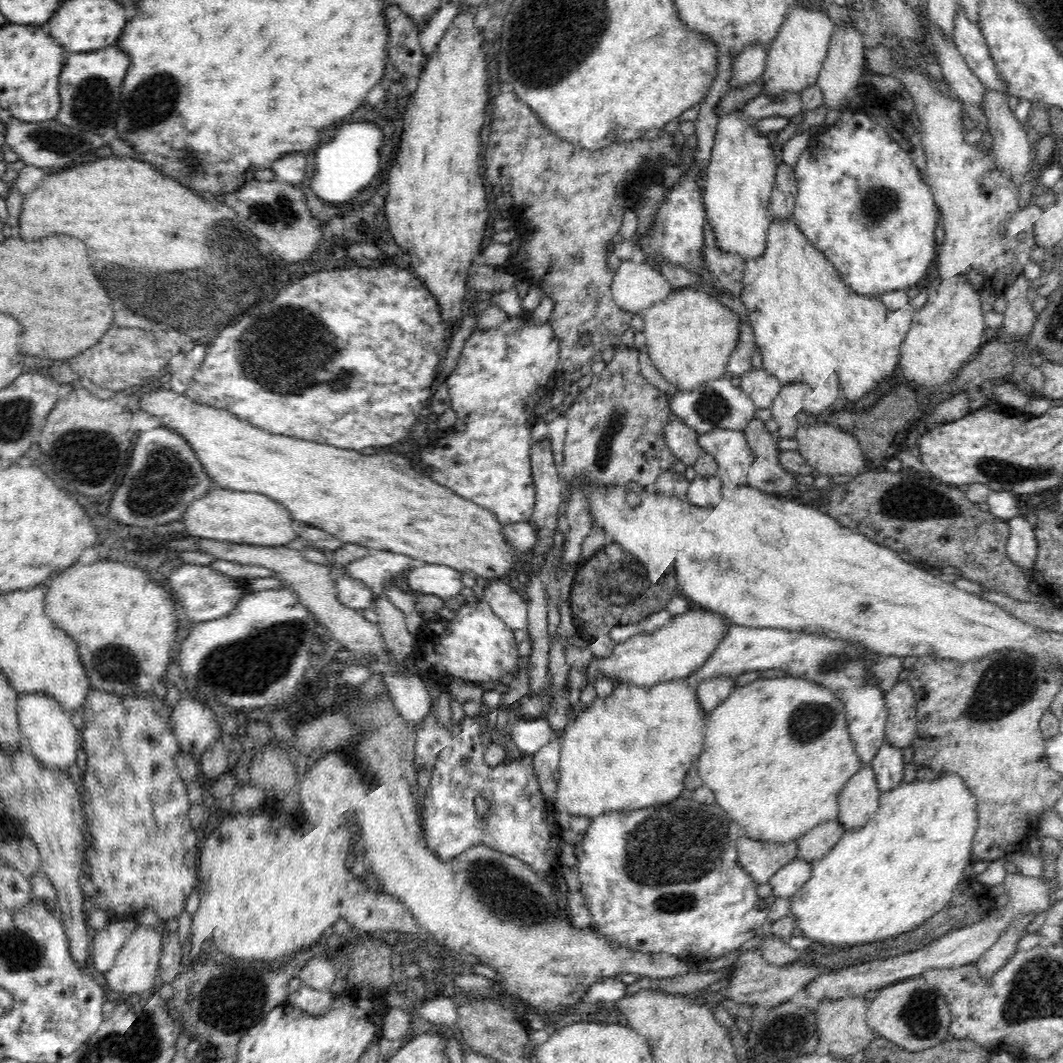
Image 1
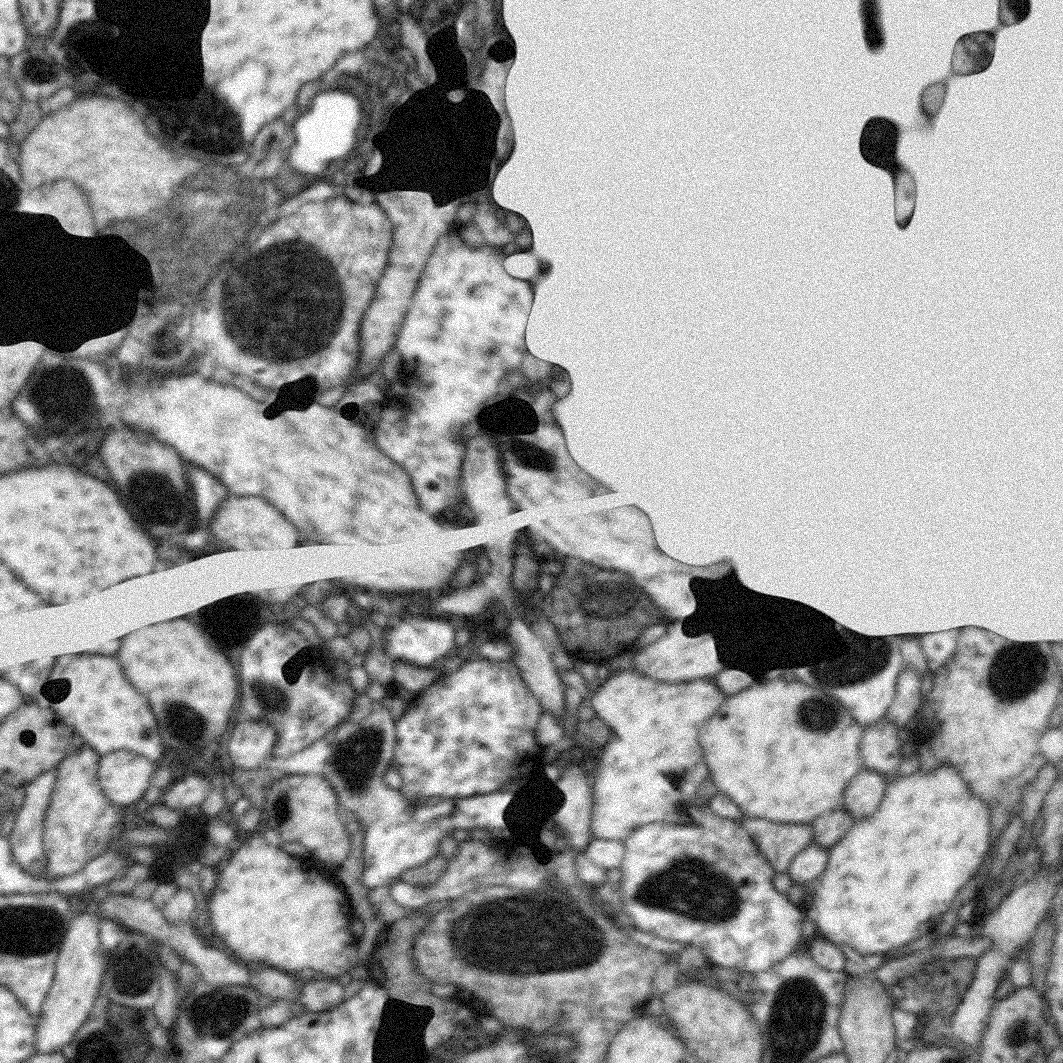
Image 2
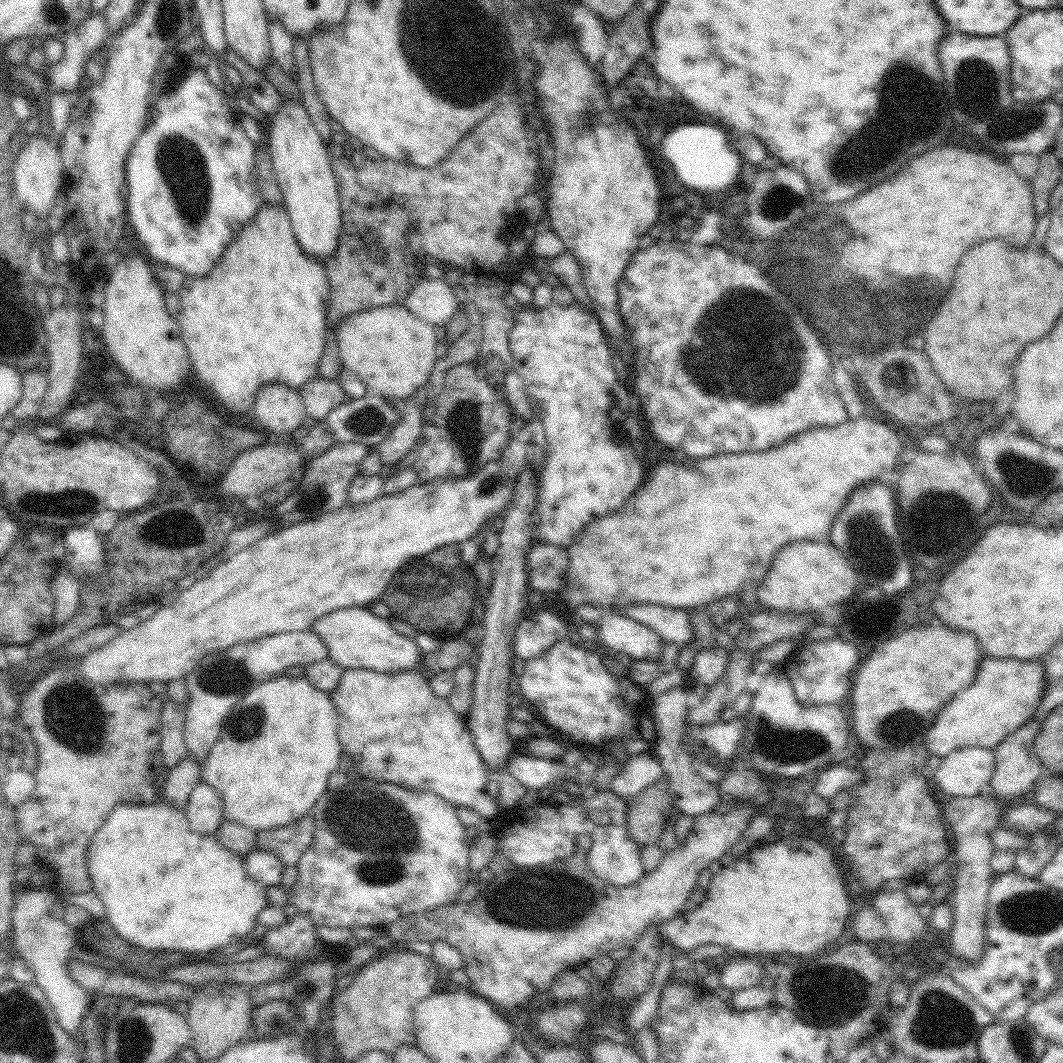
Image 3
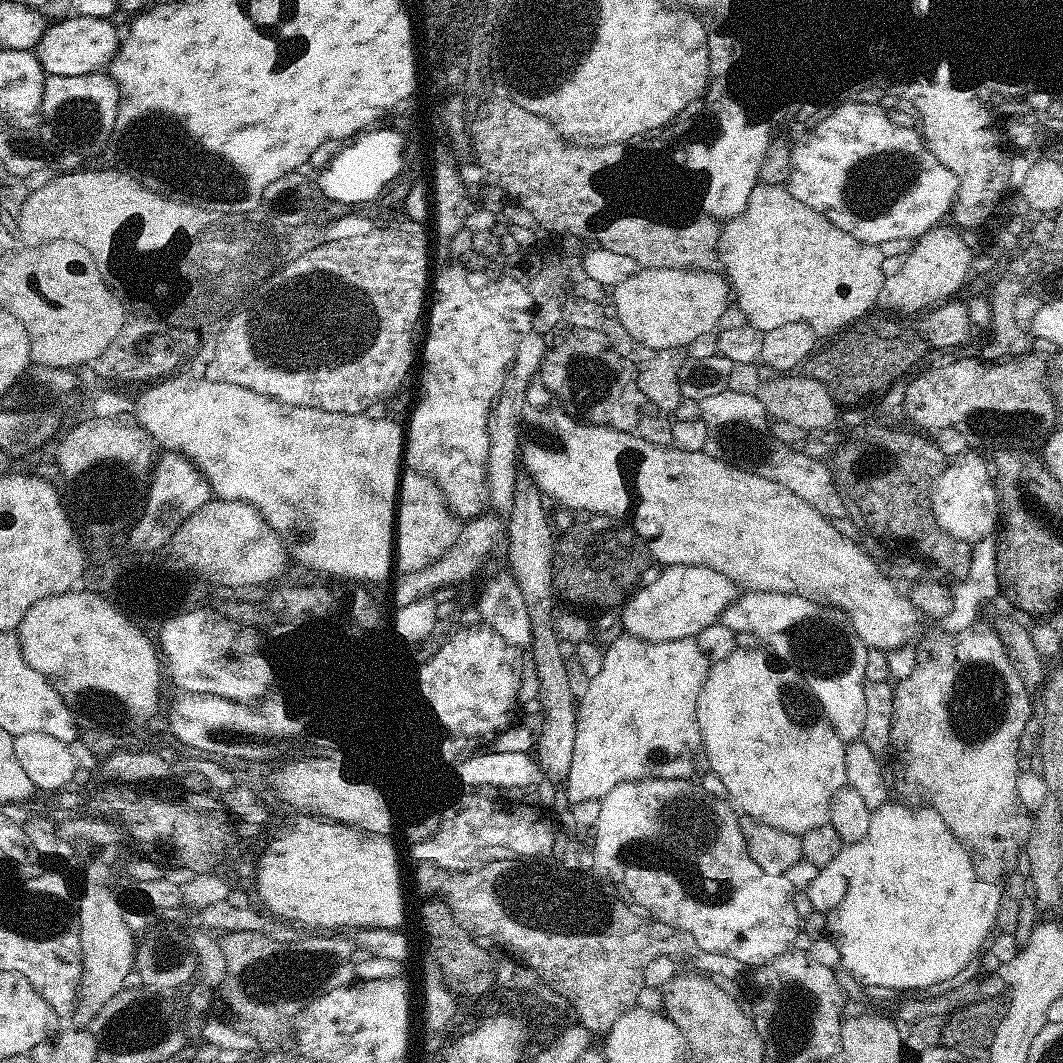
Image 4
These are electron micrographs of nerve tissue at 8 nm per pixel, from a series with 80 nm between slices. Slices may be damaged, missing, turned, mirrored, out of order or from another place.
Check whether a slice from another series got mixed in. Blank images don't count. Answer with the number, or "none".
none

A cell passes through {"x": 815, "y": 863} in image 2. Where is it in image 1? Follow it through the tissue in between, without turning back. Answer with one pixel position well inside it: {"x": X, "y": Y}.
{"x": 788, "y": 881}

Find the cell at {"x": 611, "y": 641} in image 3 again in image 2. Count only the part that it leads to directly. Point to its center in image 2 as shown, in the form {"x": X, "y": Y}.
{"x": 418, "y": 642}

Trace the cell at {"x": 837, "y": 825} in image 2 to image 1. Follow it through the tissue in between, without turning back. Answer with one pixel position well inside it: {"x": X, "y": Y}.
{"x": 818, "y": 844}

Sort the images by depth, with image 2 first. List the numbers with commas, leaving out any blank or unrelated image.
2, 4, 3, 1

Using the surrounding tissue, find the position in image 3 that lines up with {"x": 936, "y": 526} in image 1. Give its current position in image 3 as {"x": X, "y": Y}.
{"x": 146, "y": 558}

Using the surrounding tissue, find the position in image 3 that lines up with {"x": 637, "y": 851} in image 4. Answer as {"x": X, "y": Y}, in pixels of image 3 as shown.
{"x": 420, "y": 845}

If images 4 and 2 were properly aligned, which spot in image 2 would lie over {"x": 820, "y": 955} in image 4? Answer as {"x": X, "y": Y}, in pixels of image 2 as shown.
{"x": 819, "y": 958}

